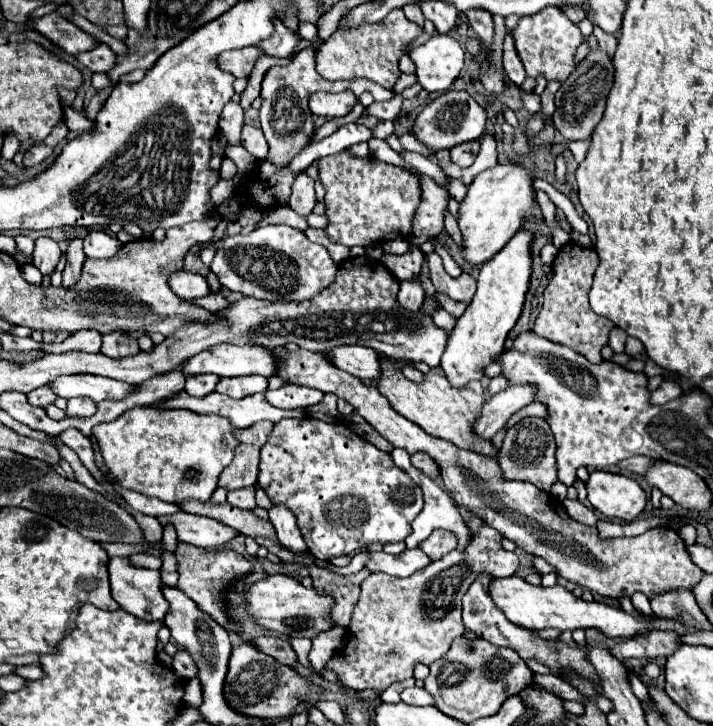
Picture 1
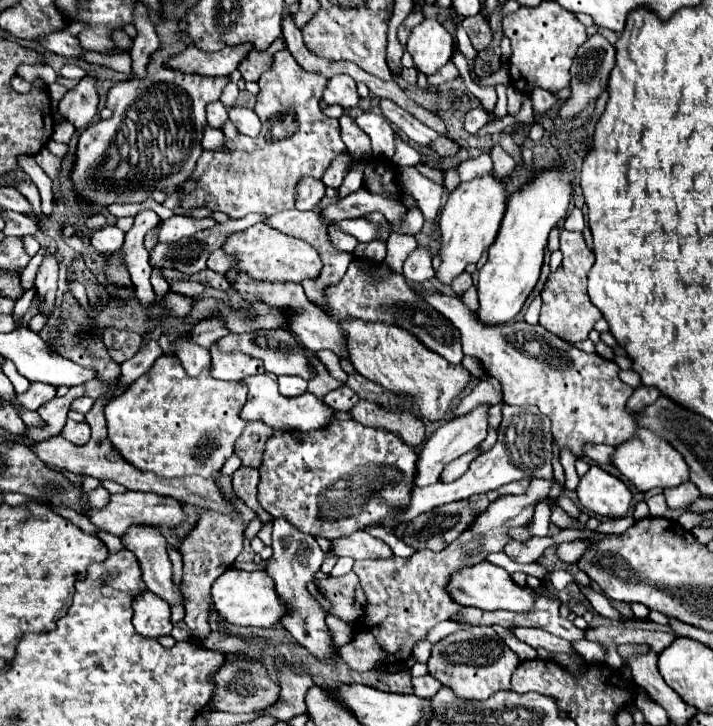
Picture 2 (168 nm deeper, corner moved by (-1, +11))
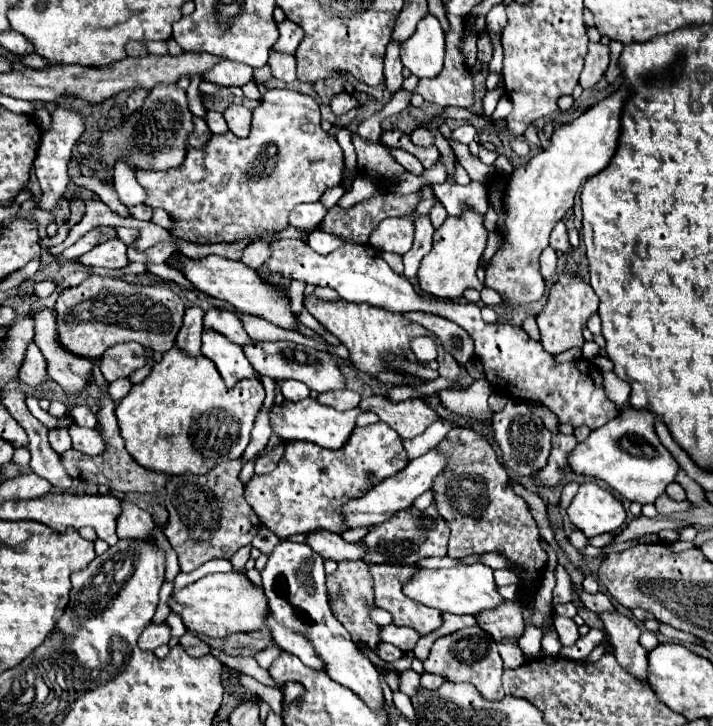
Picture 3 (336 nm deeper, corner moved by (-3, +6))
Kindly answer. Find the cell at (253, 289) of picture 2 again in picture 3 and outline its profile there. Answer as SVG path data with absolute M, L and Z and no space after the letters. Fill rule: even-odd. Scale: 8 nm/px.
M180 251L170 255L170 259L166 263L170 267L176 267L194 285L194 289L198 289L210 297L226 301L242 313L262 317L282 329L296 329L298 321L296 321L296 315L290 311L290 297L284 295L282 291L278 291L276 287L270 287L266 281L262 281L258 277L258 273L254 269L246 267L244 263L232 261L226 257L218 257L218 255L208 255L204 259L190 259L190 257L182 255ZM170 259L174 259L174 263L170 263Z

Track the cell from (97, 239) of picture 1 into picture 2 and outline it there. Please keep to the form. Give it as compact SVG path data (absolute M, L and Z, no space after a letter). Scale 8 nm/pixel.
M102 226L100 230L96 230L92 234L90 242L98 252L108 254L108 252L118 250L124 244L124 232L120 228L116 228L116 226Z

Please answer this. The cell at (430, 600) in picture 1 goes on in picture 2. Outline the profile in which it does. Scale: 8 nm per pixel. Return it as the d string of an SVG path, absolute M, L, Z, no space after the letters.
M532 480L528 490L520 496L500 496L474 520L474 524L462 532L442 552L418 550L410 558L388 560L358 560L354 572L360 578L360 586L366 594L364 614L354 624L354 638L350 644L338 650L338 658L356 672L374 670L376 664L404 664L412 656L412 648L426 640L426 634L444 620L450 620L464 606L452 600L448 594L448 582L462 568L484 562L492 552L504 552L512 542L510 530L526 526L534 516L538 500L548 498L548 490L554 480Z

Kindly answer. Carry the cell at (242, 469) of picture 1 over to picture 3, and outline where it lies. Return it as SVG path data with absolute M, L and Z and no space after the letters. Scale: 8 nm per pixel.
M280 443L280 445L272 451L272 453L264 455L264 457L260 457L260 459L256 461L256 475L266 475L266 473L272 473L272 471L276 469L278 461L282 459L282 455L284 455L284 445Z

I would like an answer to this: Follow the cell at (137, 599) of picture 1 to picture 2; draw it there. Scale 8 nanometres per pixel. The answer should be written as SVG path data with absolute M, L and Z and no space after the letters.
M144 590L132 600L134 610L134 628L142 636L158 638L164 634L170 634L172 622L170 622L170 604L162 600L160 596L154 596L154 592Z

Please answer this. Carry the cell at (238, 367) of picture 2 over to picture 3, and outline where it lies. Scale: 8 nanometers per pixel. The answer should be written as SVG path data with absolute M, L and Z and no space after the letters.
M204 329L202 333L202 355L206 355L214 365L218 367L222 379L226 385L236 385L240 379L246 377L258 377L252 369L250 361L244 355L244 349L228 339L224 335Z

